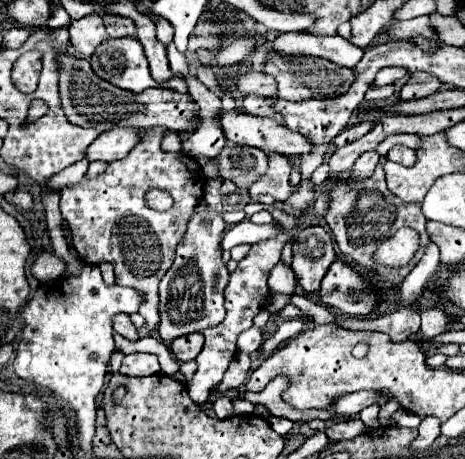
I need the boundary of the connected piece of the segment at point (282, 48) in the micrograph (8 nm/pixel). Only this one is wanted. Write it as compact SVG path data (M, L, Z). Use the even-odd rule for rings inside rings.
M285 32L279 34L273 42L261 44L241 64L251 64L255 72L263 72L267 64L267 52L273 50L281 56L325 58L337 66L347 66L347 68L355 68L355 64L363 56L361 48L349 44L341 36L313 36L307 32Z

